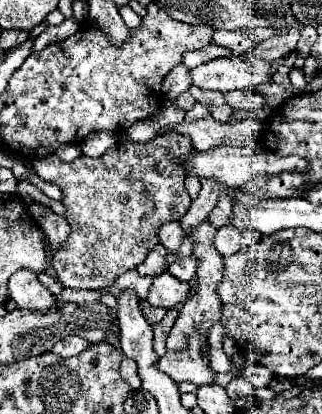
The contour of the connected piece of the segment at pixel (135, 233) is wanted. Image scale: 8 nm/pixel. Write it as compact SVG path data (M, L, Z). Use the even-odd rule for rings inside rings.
M172 131L158 135L148 143L116 143L102 157L96 159L82 155L74 163L64 163L56 155L48 155L32 161L32 169L48 183L58 185L64 193L62 203L66 207L66 219L72 231L68 239L62 243L62 249L58 249L58 253L52 259L56 277L60 279L60 283L64 283L64 287L108 289L122 273L134 269L138 263L146 259L148 251L154 245L158 245L158 231L162 223L180 221L192 203L184 187L186 171L178 163L178 159L186 159L190 151L192 139L188 135Z

